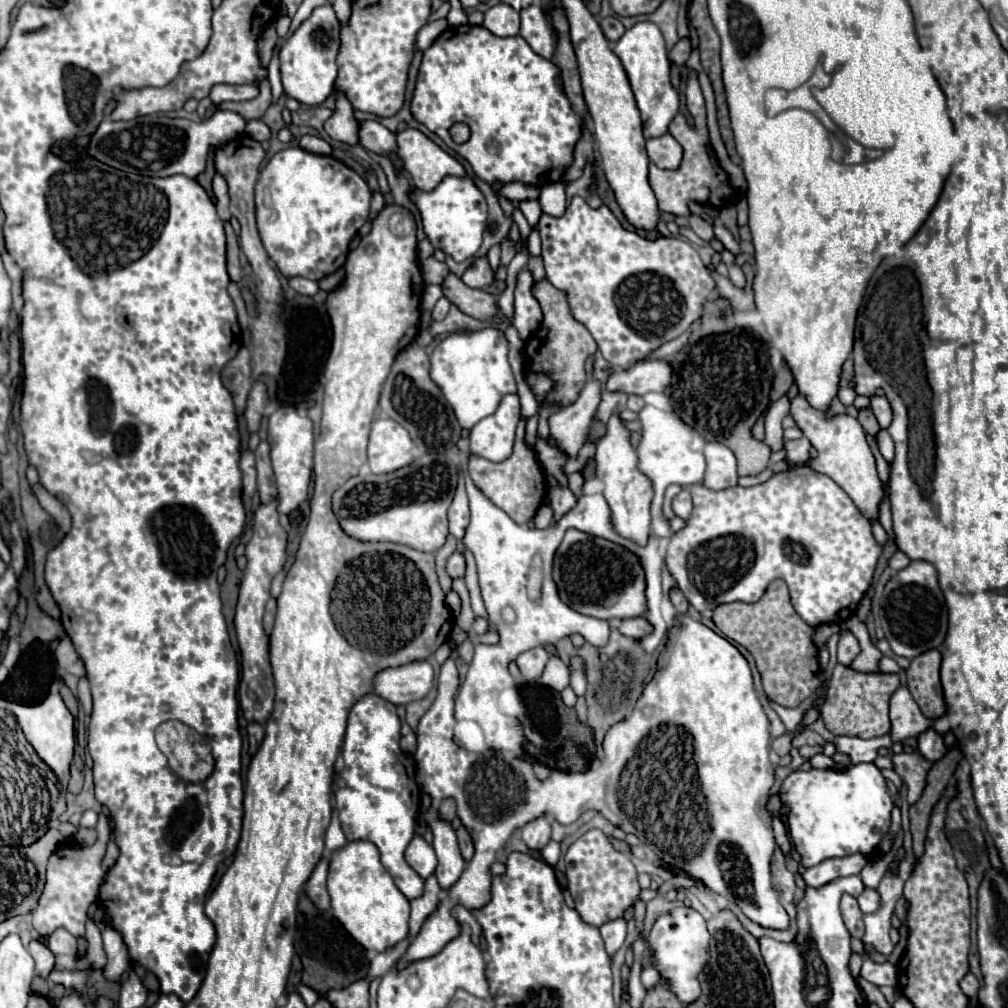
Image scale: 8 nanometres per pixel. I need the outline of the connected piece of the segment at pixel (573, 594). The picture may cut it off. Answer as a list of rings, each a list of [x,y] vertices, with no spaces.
[[[568,529],[554,557],[552,577],[558,587],[560,599],[582,615],[608,621],[638,617],[646,613],[644,571],[638,563],[638,557],[612,541],[592,537],[578,529]]]

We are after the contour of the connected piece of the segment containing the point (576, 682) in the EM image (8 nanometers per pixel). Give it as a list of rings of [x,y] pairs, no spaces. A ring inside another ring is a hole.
[[[572,659],[570,663],[570,687],[574,689],[574,693],[578,697],[584,695],[586,691],[586,679],[584,679],[584,673],[582,673],[582,659]]]

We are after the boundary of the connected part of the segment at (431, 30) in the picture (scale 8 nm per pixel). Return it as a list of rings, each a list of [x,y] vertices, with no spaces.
[[[438,19],[438,21],[430,21],[430,23],[426,23],[426,25],[418,31],[418,35],[416,35],[414,51],[426,51],[446,27],[448,27],[448,25],[446,25],[444,19]]]

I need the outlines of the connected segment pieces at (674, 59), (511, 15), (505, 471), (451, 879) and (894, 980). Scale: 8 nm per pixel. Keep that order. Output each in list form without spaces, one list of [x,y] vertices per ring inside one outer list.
[[[680,39],[676,45],[674,45],[674,49],[668,53],[668,59],[670,59],[670,63],[674,63],[676,67],[684,67],[684,63],[688,61],[688,57],[690,57],[690,39]]]
[[[498,3],[484,13],[484,27],[498,37],[518,35],[520,15],[510,5]]]
[[[522,427],[516,429],[514,453],[510,459],[506,459],[506,463],[490,463],[488,459],[472,455],[470,463],[468,463],[468,471],[470,471],[470,477],[476,483],[476,487],[494,505],[498,505],[502,511],[506,511],[516,523],[528,523],[534,517],[536,509],[546,499],[546,489],[548,489],[546,477],[540,469],[536,455],[534,455],[534,449],[530,445],[526,445],[526,441],[524,441],[524,429]]]
[[[430,807],[428,811],[424,811],[422,821],[430,827],[430,831],[434,835],[432,847],[438,857],[438,867],[436,867],[434,875],[442,889],[450,889],[458,881],[460,873],[464,871],[464,859],[460,855],[452,823],[444,821],[438,815],[436,807]]]
[[[864,959],[860,975],[876,987],[882,987],[882,985],[896,987],[898,985],[898,971],[892,963],[882,963],[880,965],[880,963],[874,963],[872,959]]]

